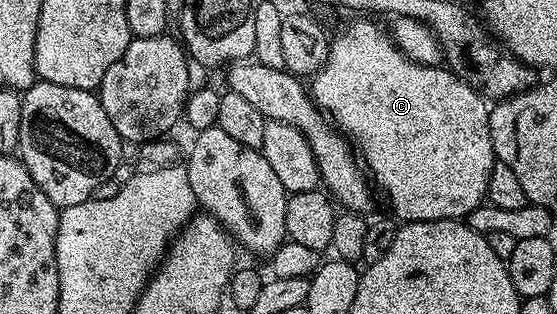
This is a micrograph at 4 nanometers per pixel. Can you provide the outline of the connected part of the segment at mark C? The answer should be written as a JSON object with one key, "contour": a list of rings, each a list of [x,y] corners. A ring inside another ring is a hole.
{"contour":[[[358,17],[355,23],[350,23],[338,36],[330,39],[330,52],[328,61],[323,65],[321,70],[317,71],[308,83],[308,94],[317,107],[331,117],[337,126],[353,142],[356,142],[362,149],[360,150],[363,162],[366,164],[369,176],[382,189],[383,193],[390,198],[390,207],[395,211],[393,214],[399,220],[419,223],[420,221],[440,221],[441,219],[465,220],[471,213],[472,209],[483,206],[486,199],[486,190],[488,189],[488,179],[495,165],[494,146],[490,136],[490,107],[487,100],[478,94],[476,89],[469,87],[459,75],[447,69],[445,66],[429,67],[420,65],[412,61],[394,44],[385,30],[382,31],[373,23],[373,18]]]}

